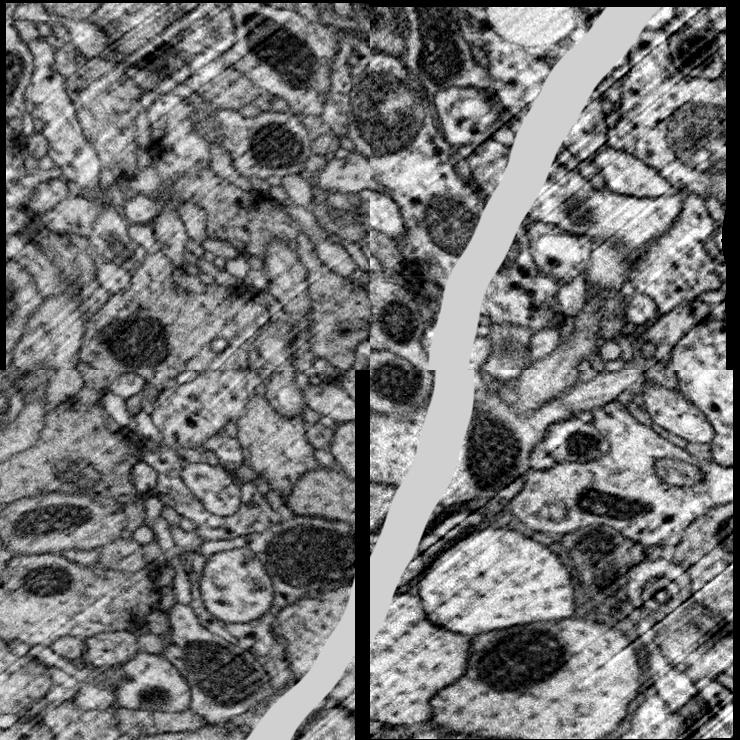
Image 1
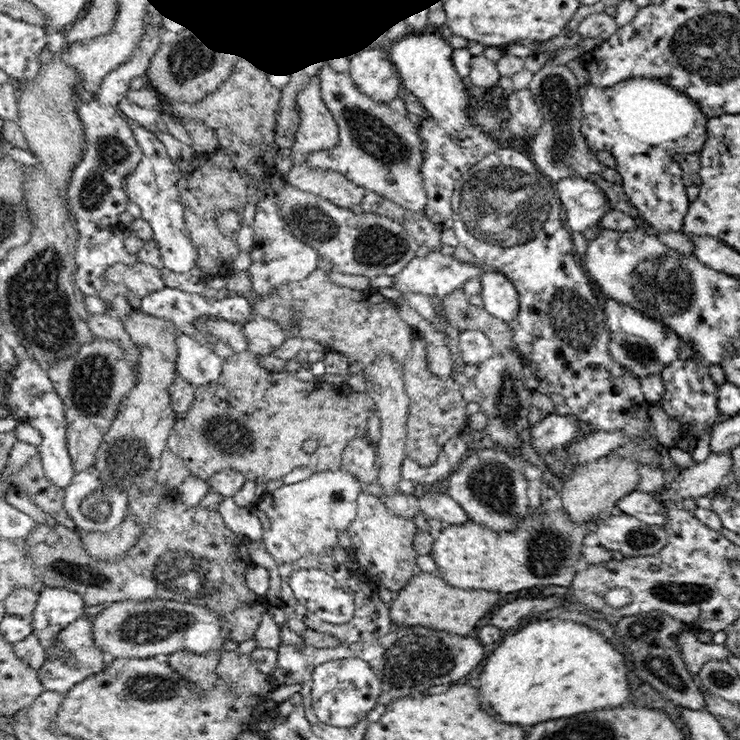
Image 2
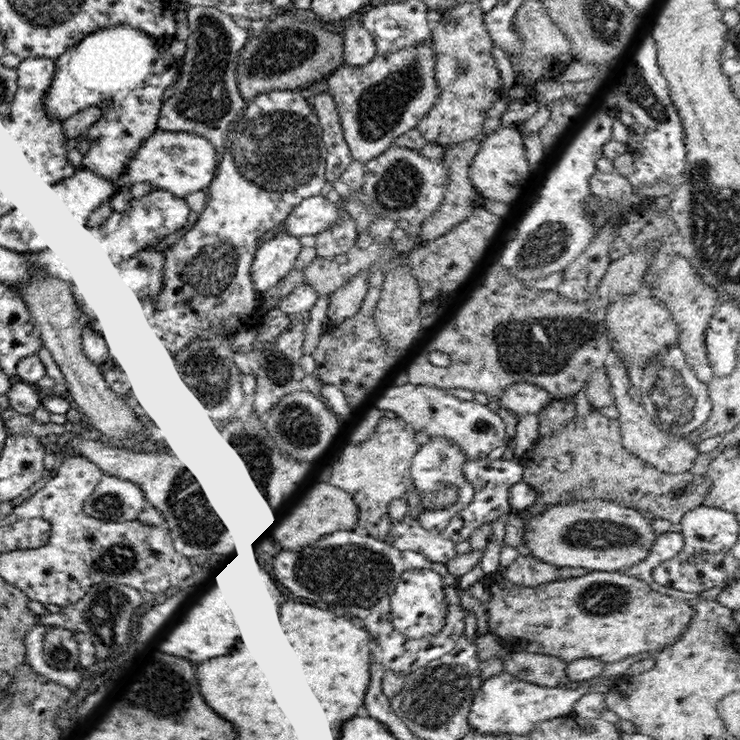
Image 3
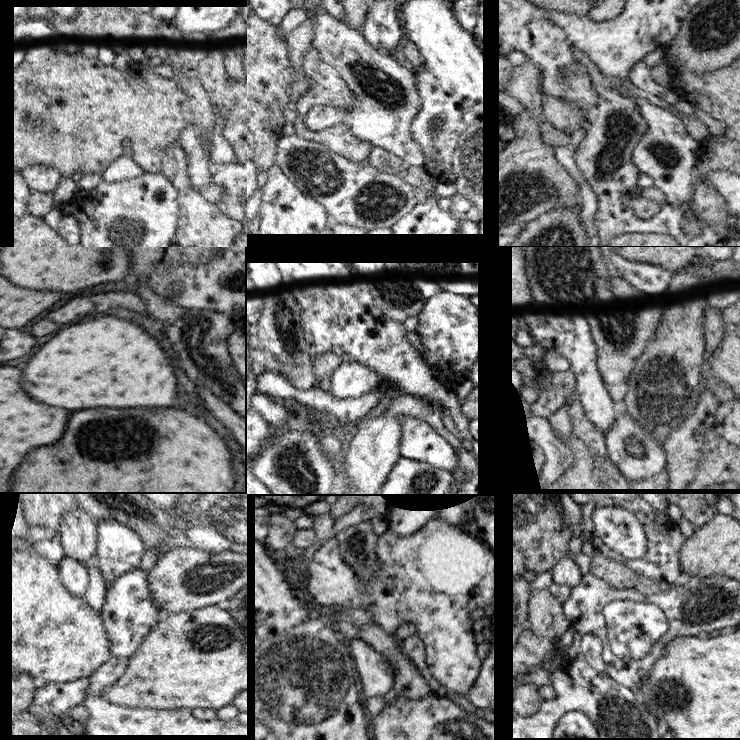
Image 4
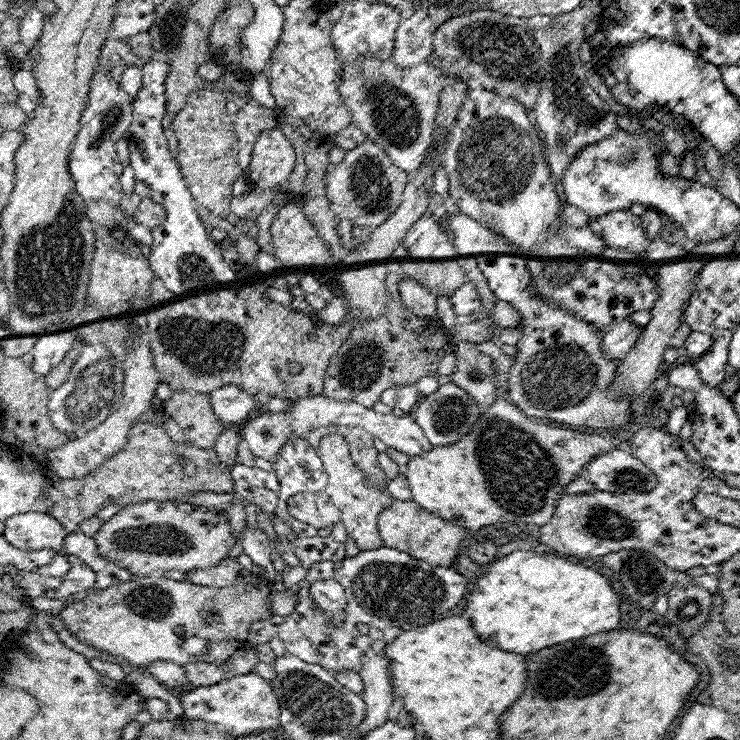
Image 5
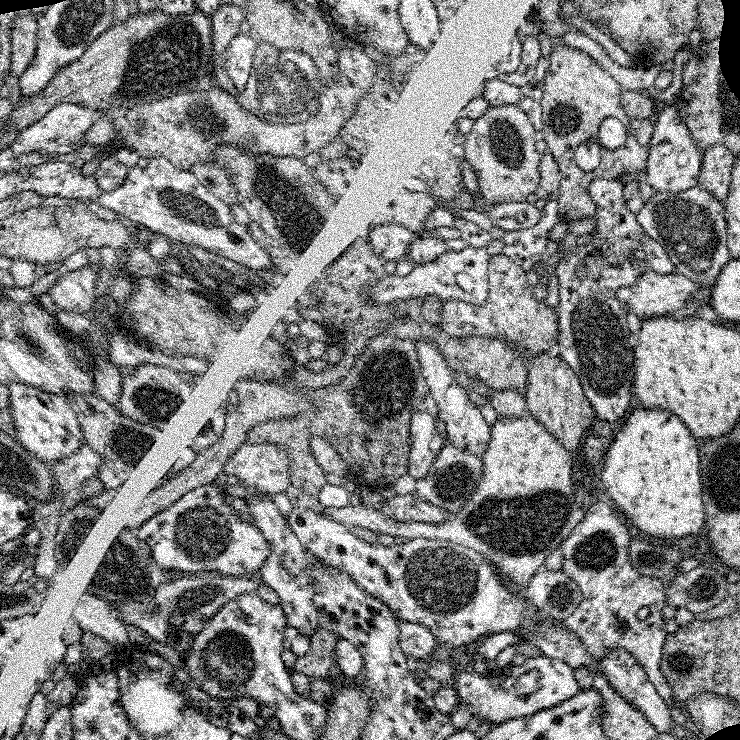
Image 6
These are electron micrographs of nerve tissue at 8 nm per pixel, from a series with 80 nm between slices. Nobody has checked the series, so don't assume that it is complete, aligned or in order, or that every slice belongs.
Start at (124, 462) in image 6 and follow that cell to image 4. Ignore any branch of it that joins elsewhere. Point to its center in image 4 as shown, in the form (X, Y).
(388, 95)

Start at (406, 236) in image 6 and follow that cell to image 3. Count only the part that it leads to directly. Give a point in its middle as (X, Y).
(521, 399)

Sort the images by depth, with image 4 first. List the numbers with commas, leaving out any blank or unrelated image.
4, 2, 1, 3, 5, 6

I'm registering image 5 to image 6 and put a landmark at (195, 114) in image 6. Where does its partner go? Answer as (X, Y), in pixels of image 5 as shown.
(109, 301)

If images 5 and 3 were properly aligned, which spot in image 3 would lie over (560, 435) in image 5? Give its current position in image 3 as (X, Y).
(158, 460)

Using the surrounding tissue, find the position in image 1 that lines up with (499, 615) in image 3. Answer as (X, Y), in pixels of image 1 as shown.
(153, 594)

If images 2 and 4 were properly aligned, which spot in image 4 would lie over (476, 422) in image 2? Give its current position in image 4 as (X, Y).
(270, 388)

